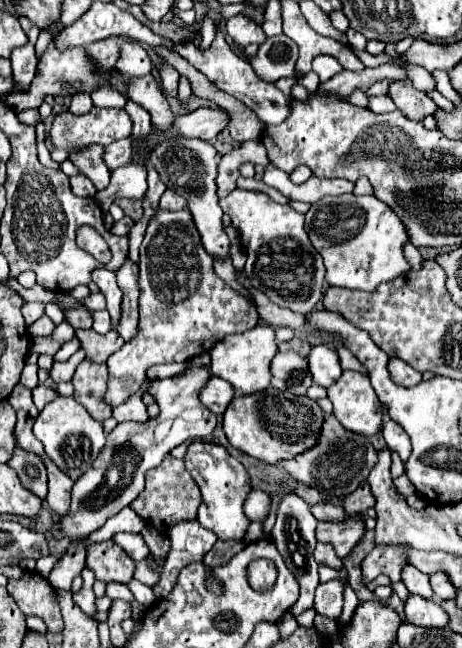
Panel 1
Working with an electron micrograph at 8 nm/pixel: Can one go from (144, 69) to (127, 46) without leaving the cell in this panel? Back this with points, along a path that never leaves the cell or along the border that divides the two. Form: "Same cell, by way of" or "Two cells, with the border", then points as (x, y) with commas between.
Same cell, by way of (140, 68)

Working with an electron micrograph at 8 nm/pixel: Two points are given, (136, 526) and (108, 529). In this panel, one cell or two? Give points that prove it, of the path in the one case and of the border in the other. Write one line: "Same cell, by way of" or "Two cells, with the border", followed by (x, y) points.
Same cell, by way of (123, 522)

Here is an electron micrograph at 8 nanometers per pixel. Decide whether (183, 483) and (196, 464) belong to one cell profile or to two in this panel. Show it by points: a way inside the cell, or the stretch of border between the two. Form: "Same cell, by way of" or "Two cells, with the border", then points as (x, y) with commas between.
Two cells, with the border (183, 460), (185, 468), (190, 472), (192, 479), (200, 488), (201, 503), (197, 510), (197, 520)

